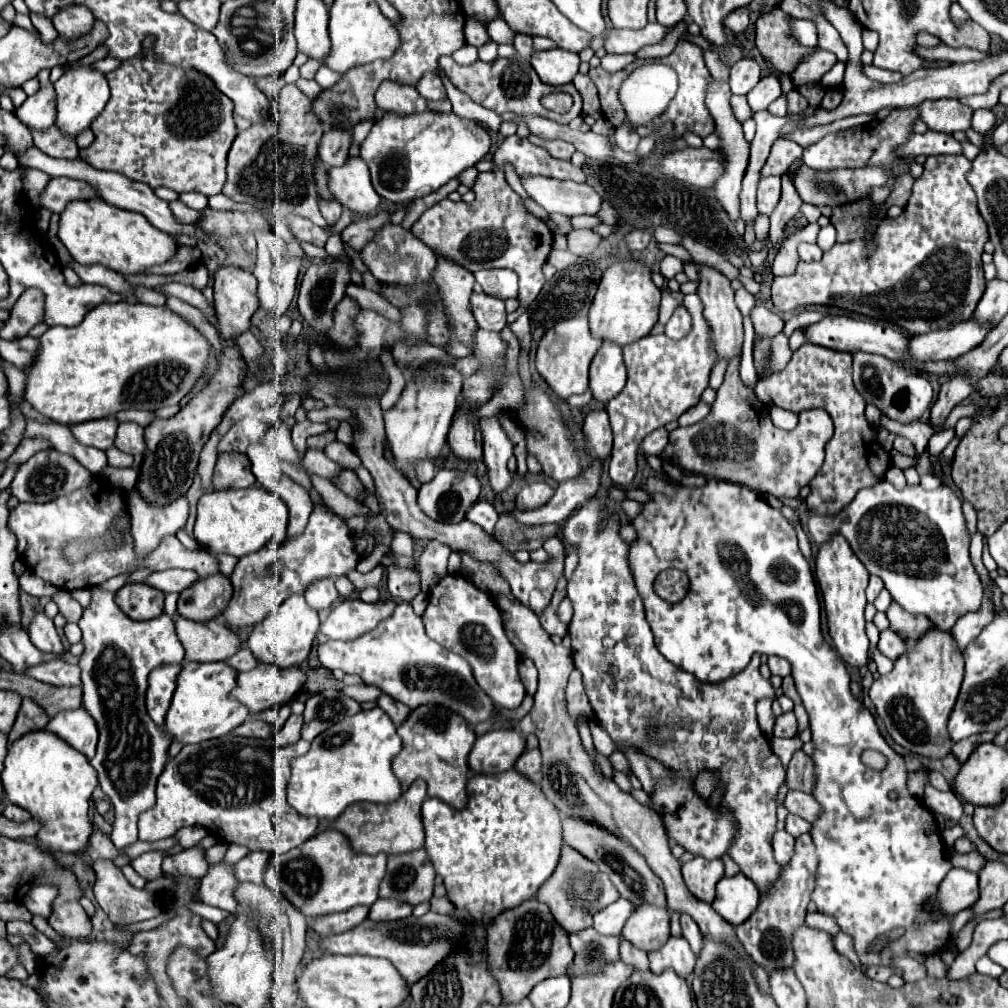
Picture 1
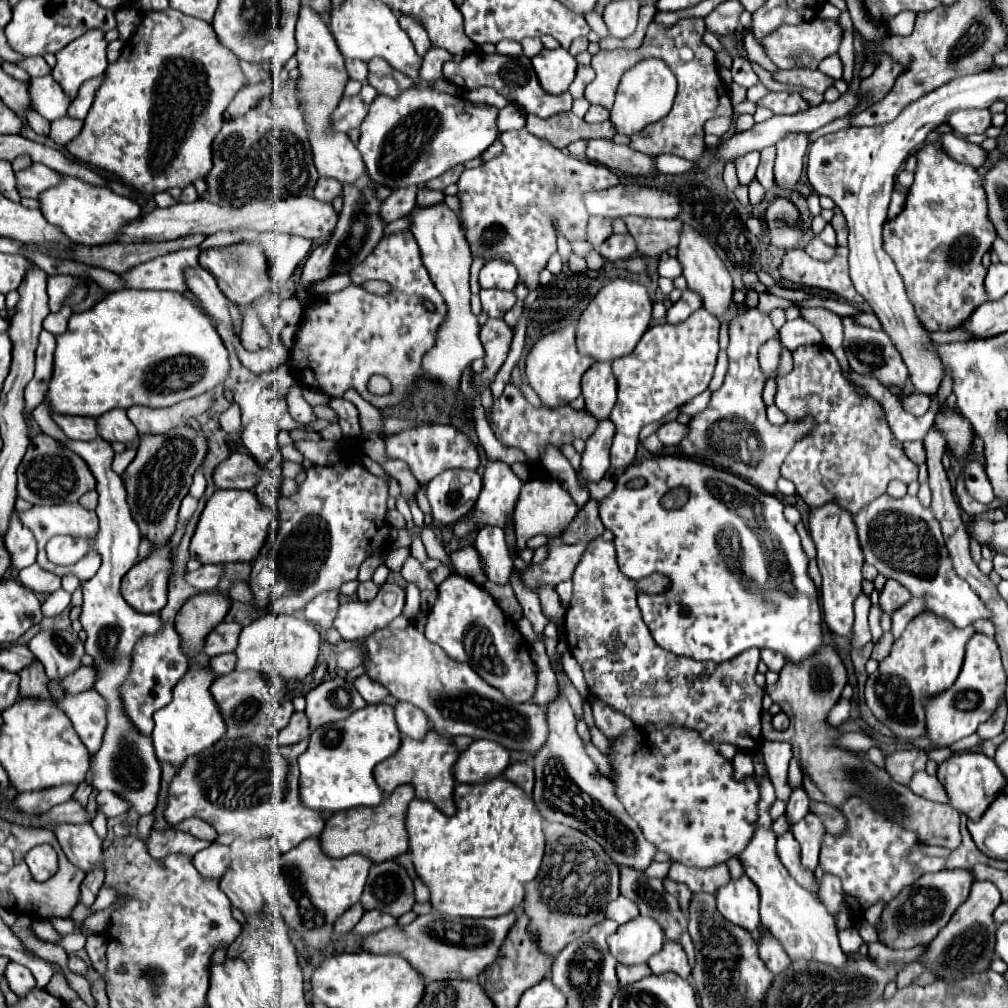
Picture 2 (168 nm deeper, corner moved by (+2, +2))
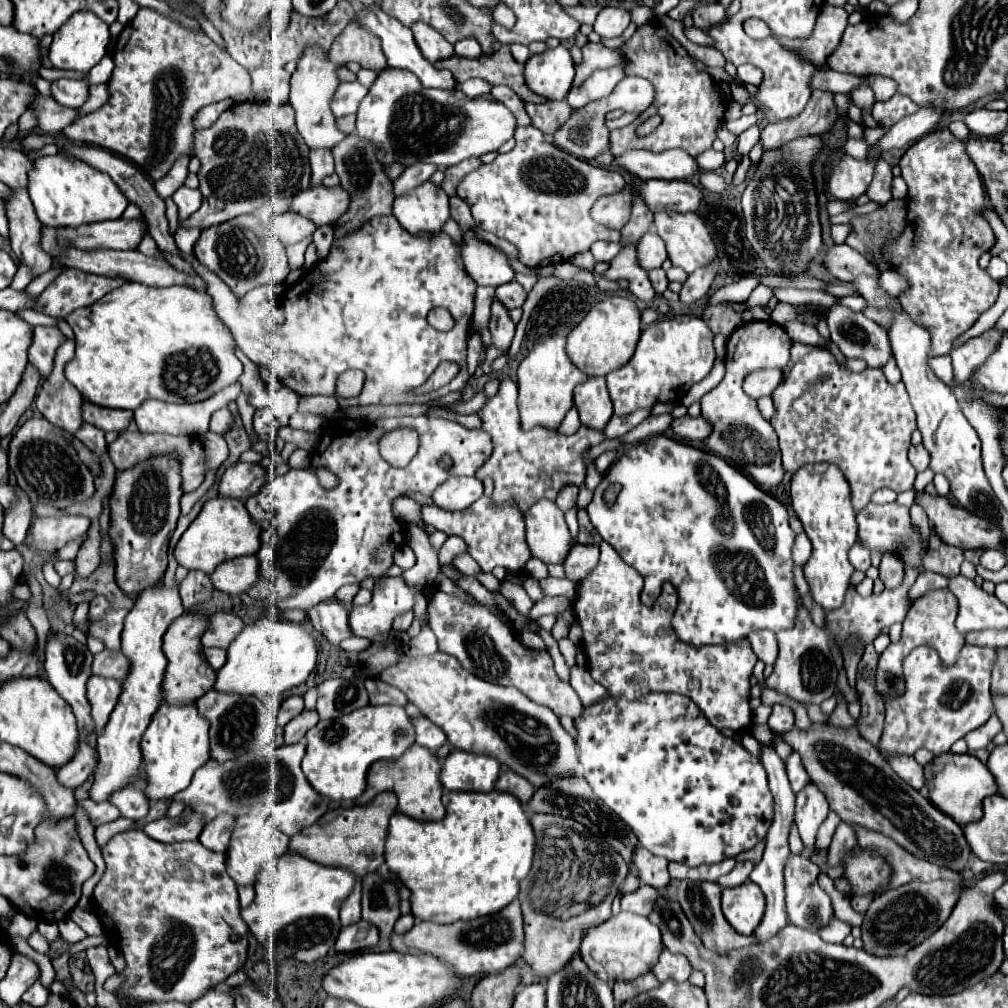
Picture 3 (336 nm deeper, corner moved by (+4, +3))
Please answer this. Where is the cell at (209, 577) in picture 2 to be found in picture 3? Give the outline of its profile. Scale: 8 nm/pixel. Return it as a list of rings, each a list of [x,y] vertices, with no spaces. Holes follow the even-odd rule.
[[[237,557],[223,561],[211,575],[211,583],[215,589],[235,595],[247,591],[259,579],[259,557]]]

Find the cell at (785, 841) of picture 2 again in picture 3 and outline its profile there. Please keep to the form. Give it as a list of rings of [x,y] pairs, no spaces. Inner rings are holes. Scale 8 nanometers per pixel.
[[[791,853],[785,863],[785,903],[787,903],[789,921],[797,927],[811,929],[811,931],[819,931],[833,917],[831,899],[817,883],[819,873],[821,873],[819,867],[807,855],[793,855]]]

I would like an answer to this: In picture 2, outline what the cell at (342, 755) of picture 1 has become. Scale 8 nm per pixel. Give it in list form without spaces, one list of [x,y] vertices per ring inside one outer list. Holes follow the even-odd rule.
[[[373,704],[353,712],[349,718],[317,728],[309,738],[309,748],[299,756],[301,800],[315,810],[349,810],[355,806],[373,808],[381,802],[381,788],[373,778],[373,768],[393,756],[401,746],[393,706]]]

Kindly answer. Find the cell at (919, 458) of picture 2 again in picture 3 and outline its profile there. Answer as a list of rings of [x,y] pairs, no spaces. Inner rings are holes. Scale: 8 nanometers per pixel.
[[[911,445],[909,447],[909,461],[917,471],[923,471],[929,467],[929,453],[923,445]]]

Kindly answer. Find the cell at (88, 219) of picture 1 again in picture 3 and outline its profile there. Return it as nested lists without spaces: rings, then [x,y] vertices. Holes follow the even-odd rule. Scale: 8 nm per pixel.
[[[59,153],[53,157],[37,157],[31,187],[27,189],[39,221],[47,227],[81,227],[87,223],[119,219],[129,205],[127,197],[115,181],[83,161],[65,159]]]

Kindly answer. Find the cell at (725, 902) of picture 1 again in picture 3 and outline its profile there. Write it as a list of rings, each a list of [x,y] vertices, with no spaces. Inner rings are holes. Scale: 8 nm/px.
[[[753,881],[723,889],[723,915],[741,935],[753,935],[759,917],[763,917],[763,891]]]

